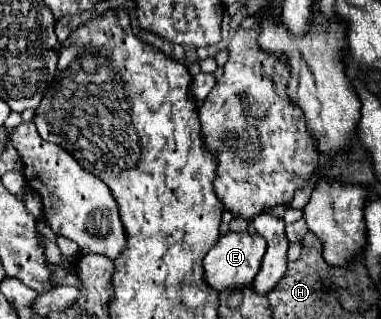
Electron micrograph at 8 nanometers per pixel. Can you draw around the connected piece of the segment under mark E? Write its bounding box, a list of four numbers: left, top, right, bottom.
[203,232,265,292]

